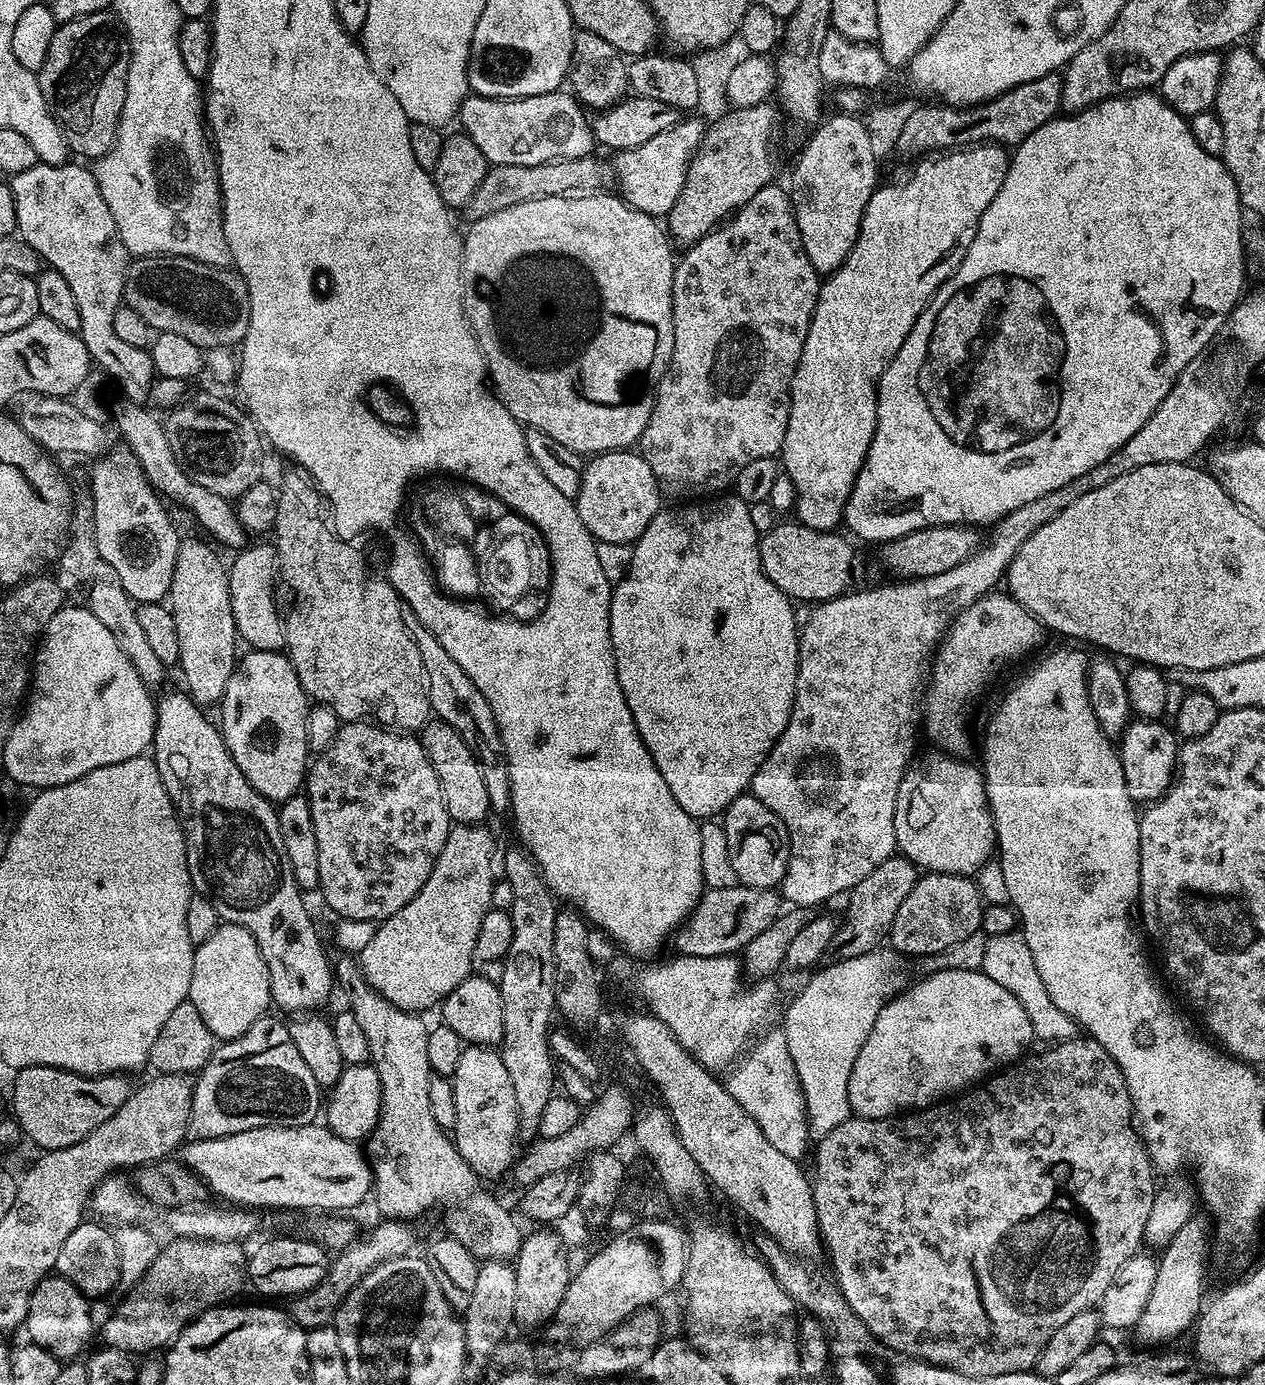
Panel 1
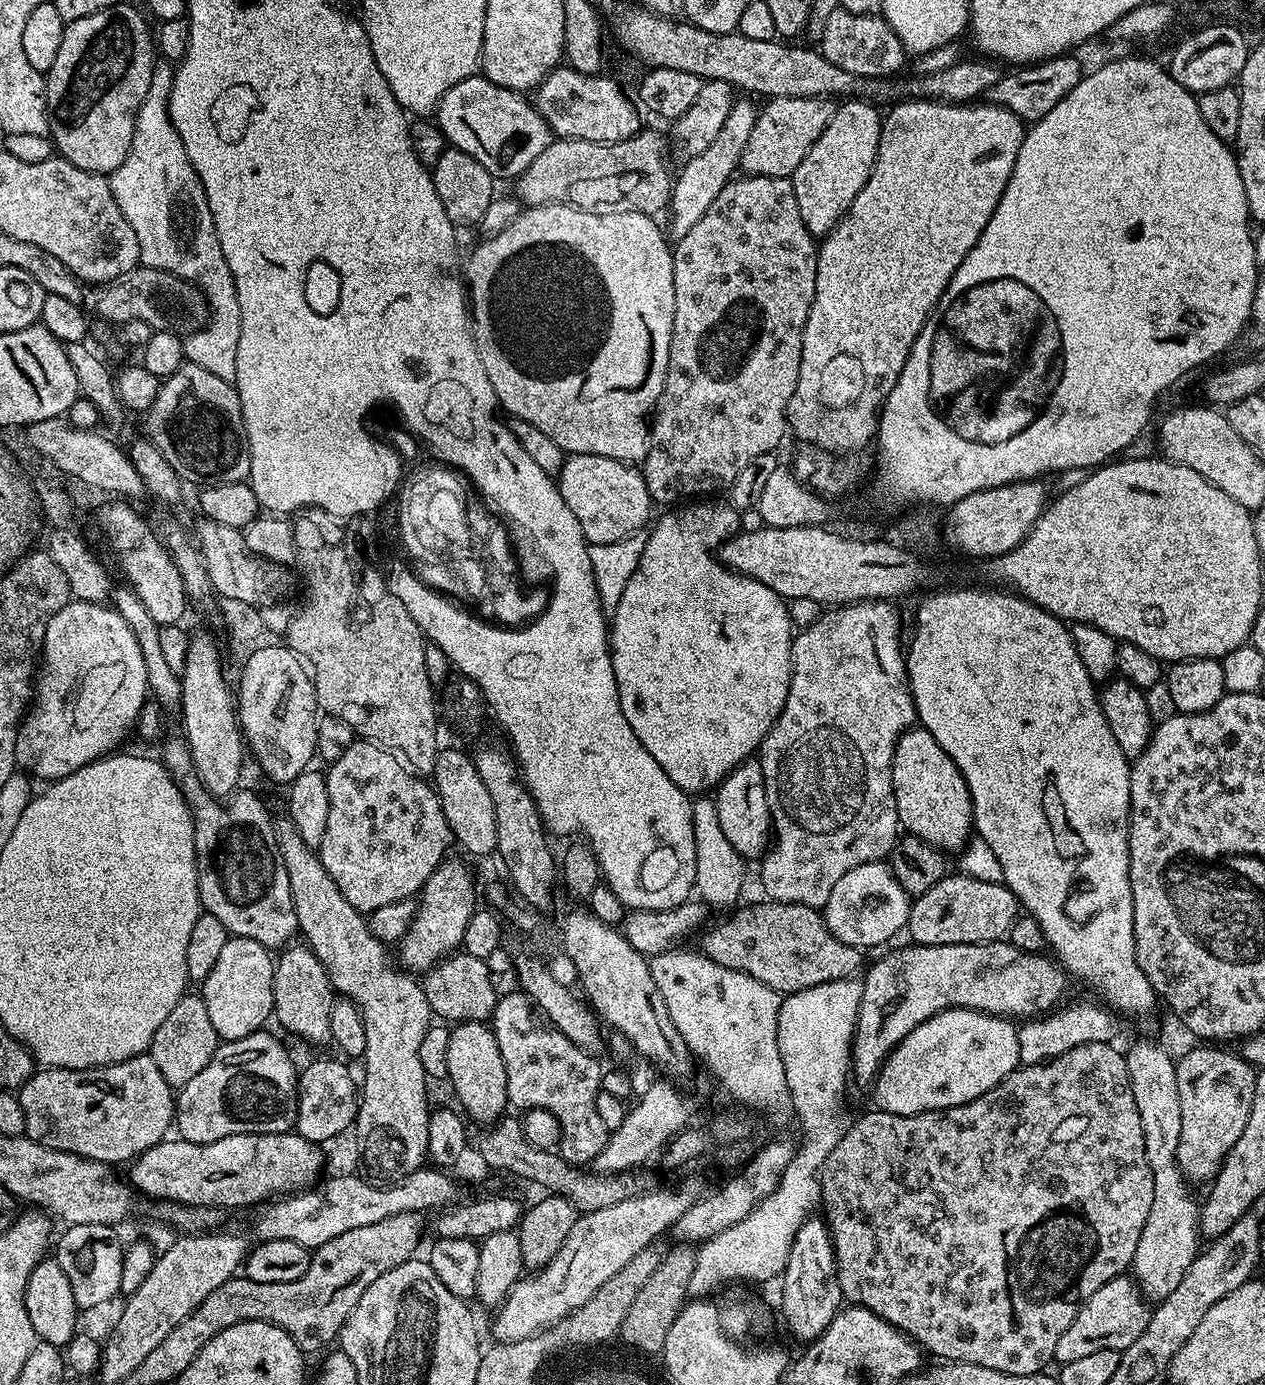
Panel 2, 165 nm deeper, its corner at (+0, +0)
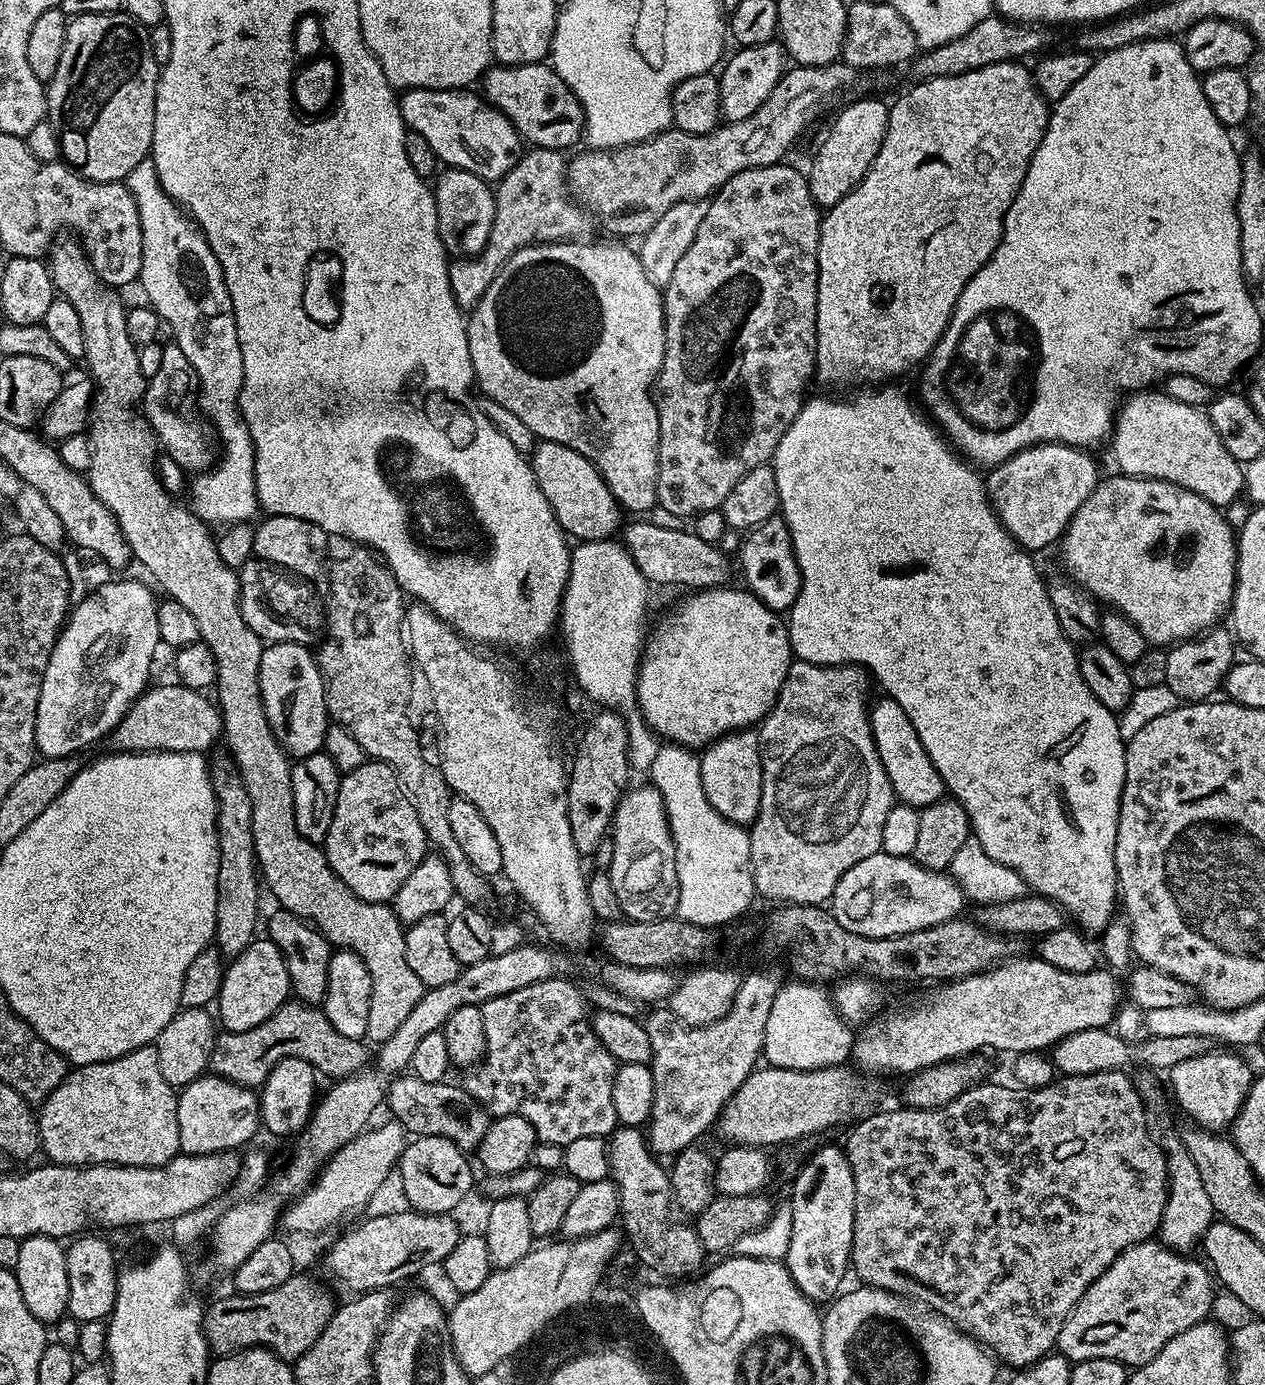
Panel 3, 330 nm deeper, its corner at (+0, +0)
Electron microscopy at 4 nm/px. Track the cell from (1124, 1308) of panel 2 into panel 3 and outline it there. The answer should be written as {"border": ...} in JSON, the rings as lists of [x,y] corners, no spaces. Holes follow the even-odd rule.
{"border":[[[1155,1239],[1145,1240],[1128,1248],[1082,1294],[1074,1310],[1066,1318],[1056,1339],[1059,1355],[1070,1362],[1090,1358],[1110,1358],[1125,1366],[1139,1366],[1150,1362],[1170,1338],[1190,1330],[1190,1326],[1205,1323],[1212,1308],[1212,1284],[1214,1276],[1203,1263],[1188,1260],[1187,1255],[1173,1252]]]}

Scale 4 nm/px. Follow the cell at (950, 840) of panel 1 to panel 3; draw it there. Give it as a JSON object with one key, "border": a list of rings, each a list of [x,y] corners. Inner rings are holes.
{"border":[[[883,698],[871,705],[872,737],[878,750],[878,758],[886,770],[886,778],[892,787],[892,795],[897,801],[909,804],[913,810],[928,808],[939,800],[945,799],[946,789],[934,762],[930,762],[930,754],[922,746],[922,738],[918,738],[918,730],[906,718],[906,710],[898,706],[891,698]]]}

